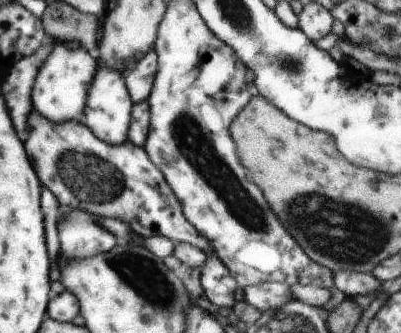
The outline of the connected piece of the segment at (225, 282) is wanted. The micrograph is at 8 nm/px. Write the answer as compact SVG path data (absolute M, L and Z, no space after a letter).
M206 256L201 267L199 280L207 300L213 306L232 308L237 282L233 280L227 267L216 256Z

